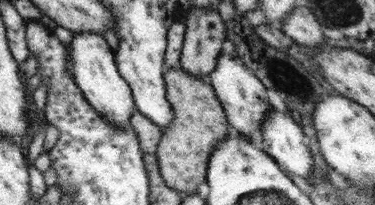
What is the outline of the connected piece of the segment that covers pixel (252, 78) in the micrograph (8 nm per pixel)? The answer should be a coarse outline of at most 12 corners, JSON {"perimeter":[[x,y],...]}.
{"perimeter":[[235,51],[208,75],[229,126],[250,140],[275,109]]}

